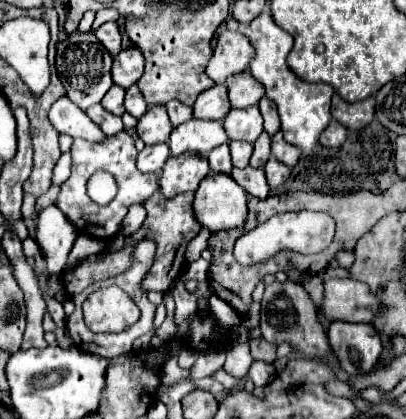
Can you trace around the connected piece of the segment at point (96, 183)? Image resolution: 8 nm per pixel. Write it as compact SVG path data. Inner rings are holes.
M107 170L95 172L87 182L89 197L97 204L109 204L115 198L117 191L117 182L115 182L113 174Z

